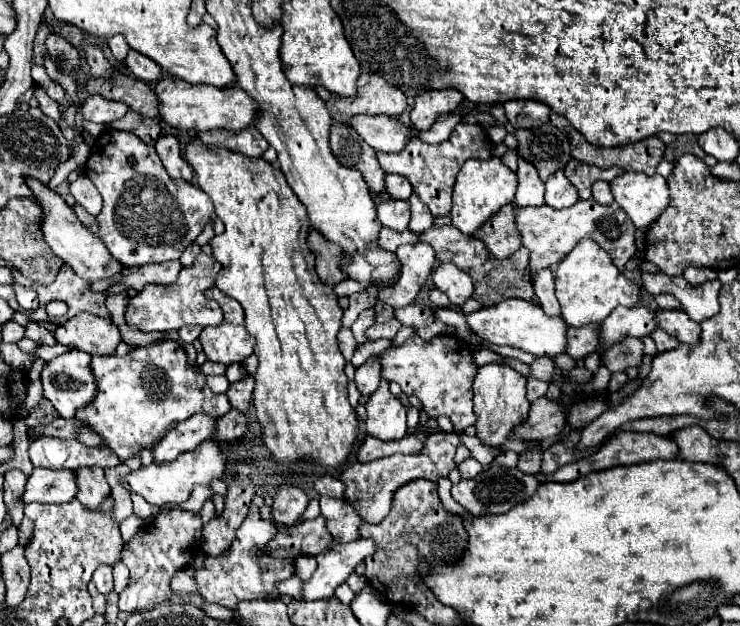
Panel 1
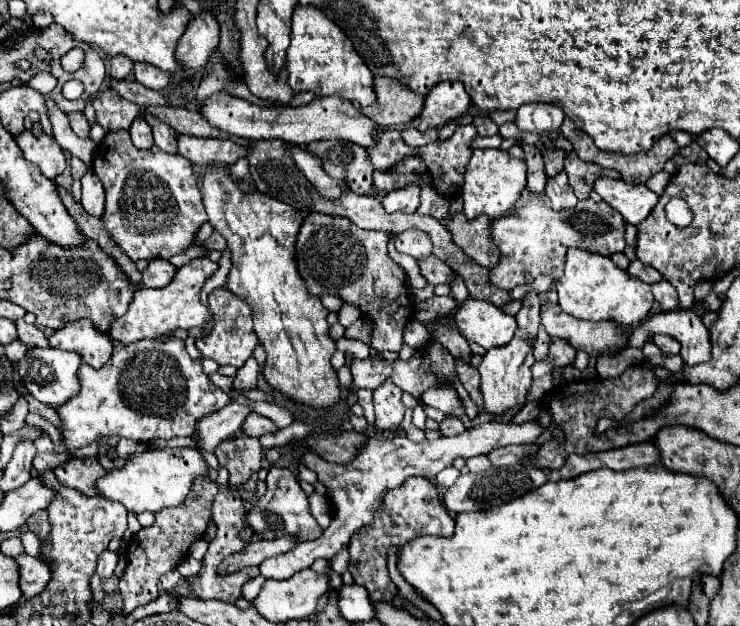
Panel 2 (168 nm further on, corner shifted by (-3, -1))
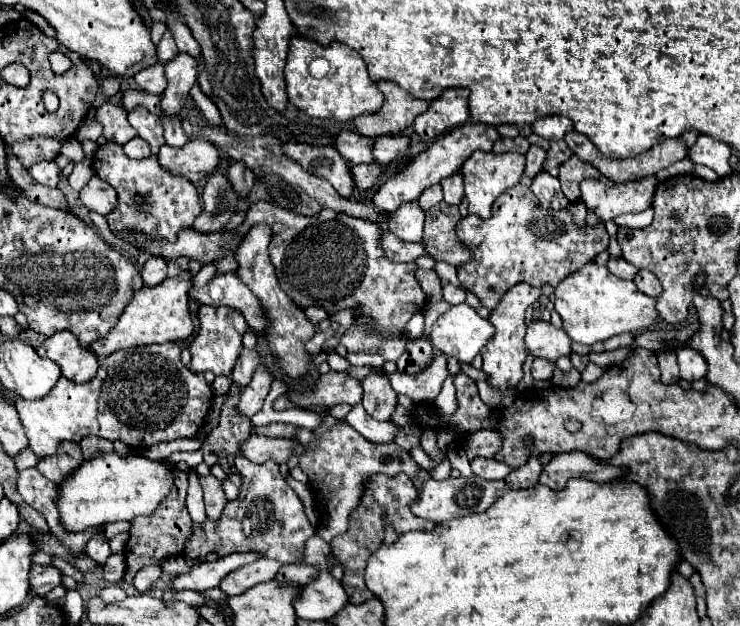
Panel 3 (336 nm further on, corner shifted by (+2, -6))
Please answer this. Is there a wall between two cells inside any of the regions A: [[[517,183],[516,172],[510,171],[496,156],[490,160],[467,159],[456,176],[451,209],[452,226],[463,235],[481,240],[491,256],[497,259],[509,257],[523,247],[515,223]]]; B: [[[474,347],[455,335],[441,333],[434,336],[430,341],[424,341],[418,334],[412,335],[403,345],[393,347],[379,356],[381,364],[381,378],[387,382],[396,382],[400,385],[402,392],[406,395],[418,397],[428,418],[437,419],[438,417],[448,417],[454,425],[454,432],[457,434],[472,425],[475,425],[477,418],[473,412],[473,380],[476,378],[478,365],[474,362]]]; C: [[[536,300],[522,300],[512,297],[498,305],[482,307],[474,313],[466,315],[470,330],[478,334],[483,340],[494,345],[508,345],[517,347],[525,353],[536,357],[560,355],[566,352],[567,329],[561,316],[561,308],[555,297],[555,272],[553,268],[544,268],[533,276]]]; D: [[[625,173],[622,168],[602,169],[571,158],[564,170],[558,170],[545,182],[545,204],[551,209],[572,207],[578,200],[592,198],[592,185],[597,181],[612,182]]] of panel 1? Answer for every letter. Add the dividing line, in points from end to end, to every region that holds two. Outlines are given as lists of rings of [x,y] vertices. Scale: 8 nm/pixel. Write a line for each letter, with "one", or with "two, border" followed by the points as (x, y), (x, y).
A: two, border (513, 203), (510, 201), (504, 204), (472, 235)
B: one
C: two, border (536, 300), (544, 311), (551, 315), (560, 316)
D: two, border (563, 170), (562, 172), (573, 185), (579, 199)

